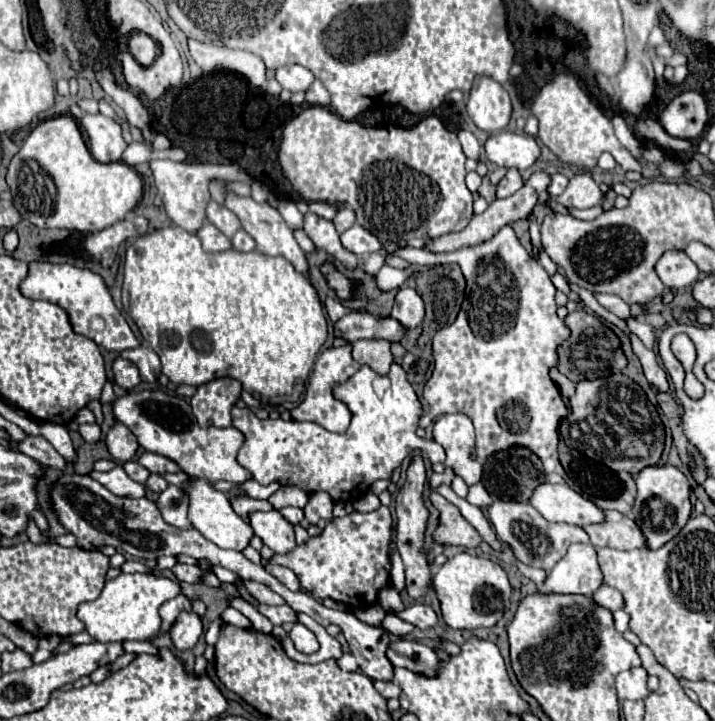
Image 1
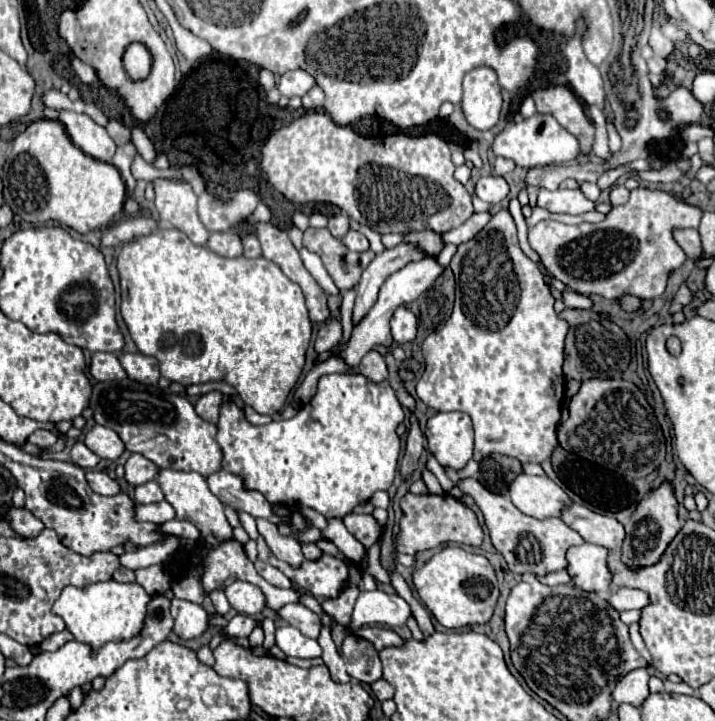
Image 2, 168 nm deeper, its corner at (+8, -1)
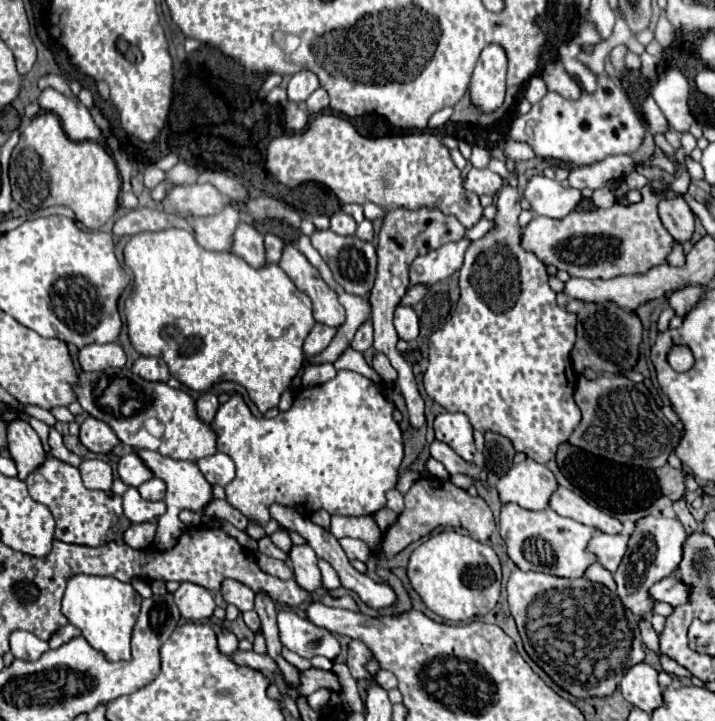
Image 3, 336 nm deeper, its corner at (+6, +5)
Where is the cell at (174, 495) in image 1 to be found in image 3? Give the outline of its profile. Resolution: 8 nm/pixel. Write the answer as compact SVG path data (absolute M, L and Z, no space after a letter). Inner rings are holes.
M136 488L126 490L126 494L122 496L122 504L124 504L124 514L130 518L130 522L136 524L154 520L166 512L164 502L148 502L138 494Z

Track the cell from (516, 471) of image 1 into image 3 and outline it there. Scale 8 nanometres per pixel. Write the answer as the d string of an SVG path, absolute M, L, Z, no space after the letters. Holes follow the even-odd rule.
M486 432L484 438L486 438L484 458L486 458L488 468L498 476L506 474L512 468L512 460L516 454L512 442L508 438L496 434L496 432Z

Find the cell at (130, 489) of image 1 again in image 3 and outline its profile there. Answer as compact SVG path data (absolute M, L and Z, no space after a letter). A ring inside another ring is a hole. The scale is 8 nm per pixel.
M98 458L84 460L80 464L80 474L82 474L84 486L90 490L110 490L112 488L114 474L112 474L110 464L104 460L98 460Z

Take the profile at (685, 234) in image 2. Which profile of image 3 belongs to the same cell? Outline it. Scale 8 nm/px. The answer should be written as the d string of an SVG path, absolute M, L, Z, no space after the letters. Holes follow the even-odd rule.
M684 196L676 198L664 198L658 204L658 214L664 224L664 228L674 236L674 240L686 242L694 234L694 212L686 204Z

